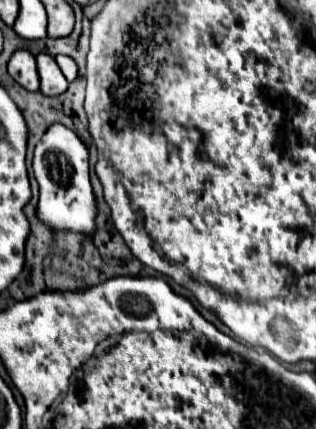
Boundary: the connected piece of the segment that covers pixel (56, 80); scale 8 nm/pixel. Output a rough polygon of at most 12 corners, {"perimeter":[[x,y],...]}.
{"perimeter":[[36,56],[40,92],[60,96],[68,88],[56,60]]}

